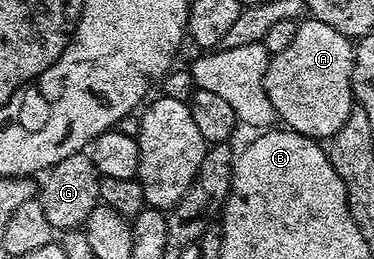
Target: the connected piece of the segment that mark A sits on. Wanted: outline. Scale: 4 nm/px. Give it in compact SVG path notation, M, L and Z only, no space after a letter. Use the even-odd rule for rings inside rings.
M309 17L298 22L295 41L291 41L283 53L270 58L269 68L264 73L264 87L278 120L288 130L297 131L309 139L328 141L340 129L343 121L347 121L355 106L353 73L355 75L355 47L350 36L331 29L331 25L323 25L323 21Z

